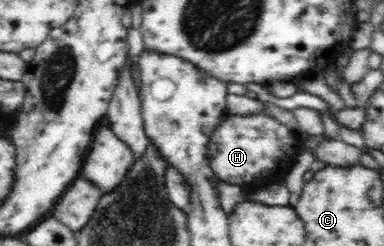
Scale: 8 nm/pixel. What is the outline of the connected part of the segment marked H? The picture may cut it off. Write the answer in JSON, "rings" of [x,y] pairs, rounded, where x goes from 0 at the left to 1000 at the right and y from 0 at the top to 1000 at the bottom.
{"rings":[[[589,463],[542,573],[536,634],[547,683],[573,736],[630,760],[656,748],[667,724],[688,724],[706,707],[719,707],[729,728],[781,618],[789,569],[786,541],[760,549],[745,508],[711,476],[688,463]]]}

